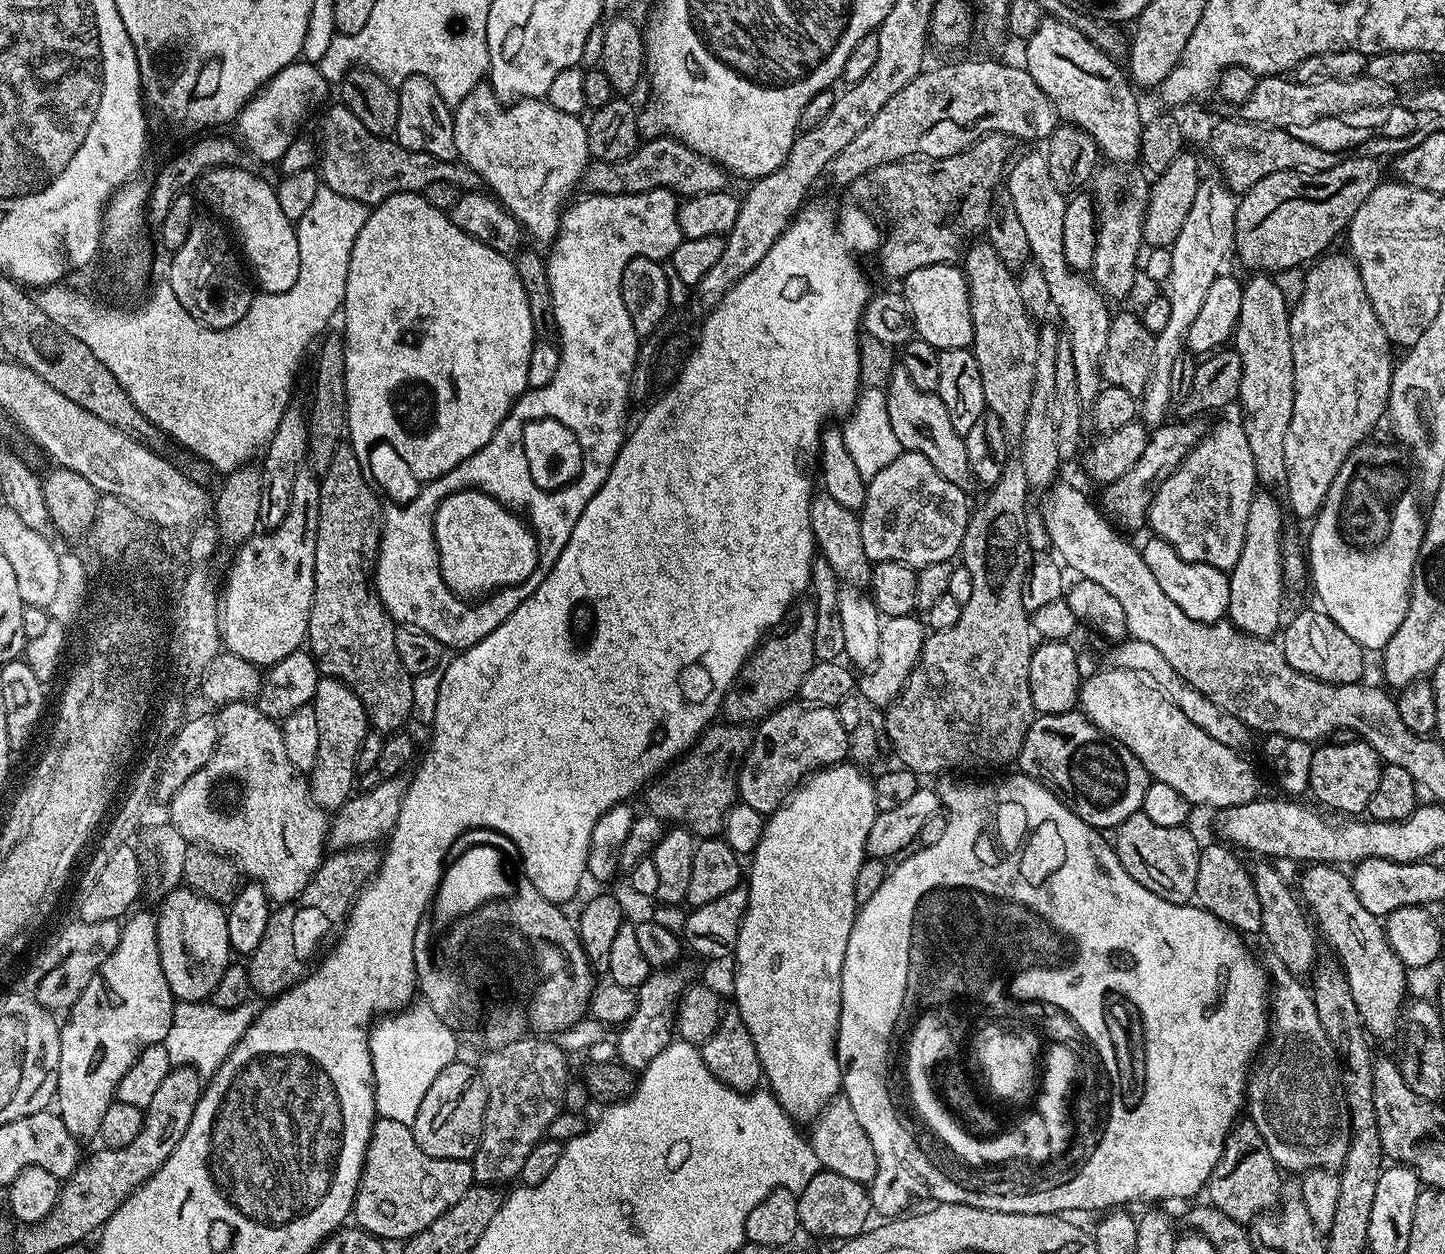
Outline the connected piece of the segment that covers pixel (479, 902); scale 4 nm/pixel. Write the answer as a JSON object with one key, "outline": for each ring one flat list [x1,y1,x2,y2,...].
{"outline":[[472,829,462,838,462,842,474,846,468,847,445,867,432,903,433,913,436,912,447,922,470,915,484,904,507,899,514,890,514,880,512,884,506,862,498,850,507,843,504,835,488,829]]}

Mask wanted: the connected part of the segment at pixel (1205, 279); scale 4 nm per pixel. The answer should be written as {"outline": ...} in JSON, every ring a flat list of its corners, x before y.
{"outline":[[1201,179,1198,194,1194,194,1194,206,1186,214,1186,222,1178,238,1170,249,1172,261,1170,274,1166,281,1166,295,1170,302,1170,318,1166,321,1166,330,1162,330,1154,339,1154,358,1152,369,1144,391,1138,397,1139,423,1149,429,1159,428,1165,423,1168,407,1174,404,1170,392,1170,374,1173,373,1174,360,1180,356,1188,339,1188,327,1198,318,1202,302,1206,302,1206,293,1214,286,1217,276,1221,275,1224,259,1234,252,1236,242,1236,206,1237,197,1231,188,1219,179]]}

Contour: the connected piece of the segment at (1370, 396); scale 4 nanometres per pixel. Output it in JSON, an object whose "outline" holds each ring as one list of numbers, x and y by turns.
{"outline":[[1332,255,1319,257,1307,269,1300,301,1297,304,1295,301,1288,318,1294,350,1294,410,1286,430,1287,507,1290,512,1292,507,1294,515,1308,521,1319,514,1338,470,1344,467,1349,454,1371,437,1368,435,1380,419,1385,419,1394,367,1394,345,1386,330,1382,330,1378,314,1374,314,1358,266,1351,255]]}

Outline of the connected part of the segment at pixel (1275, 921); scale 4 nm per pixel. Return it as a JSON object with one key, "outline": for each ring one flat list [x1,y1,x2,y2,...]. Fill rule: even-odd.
{"outline":[[1260,862,1260,865,1252,872,1254,890,1258,894,1258,902,1262,910,1260,932,1268,939,1273,954,1284,963,1281,965,1287,971,1293,974,1311,973,1318,959,1318,951,1316,952,1316,942,1312,938,1313,929,1310,927,1309,917,1301,901,1294,895,1293,889,1291,892,1287,882,1280,877,1279,870,1271,866,1276,867,1268,862],[1308,924,1310,929,1308,929]]}

